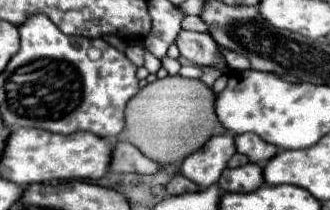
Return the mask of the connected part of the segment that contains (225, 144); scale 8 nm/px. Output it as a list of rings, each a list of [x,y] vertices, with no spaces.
[[[219,134],[213,136],[203,150],[197,150],[189,158],[185,158],[181,166],[181,174],[195,182],[201,190],[217,184],[219,174],[225,170],[229,158],[235,154],[233,136]]]

